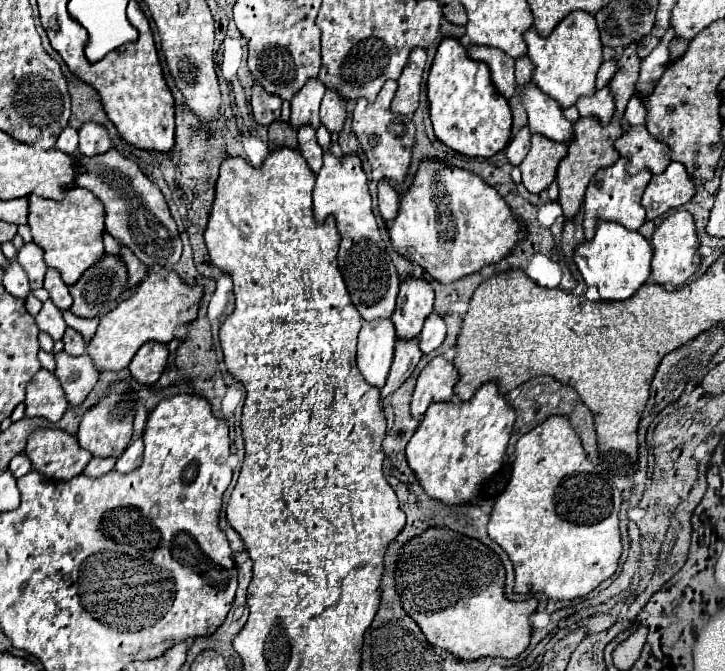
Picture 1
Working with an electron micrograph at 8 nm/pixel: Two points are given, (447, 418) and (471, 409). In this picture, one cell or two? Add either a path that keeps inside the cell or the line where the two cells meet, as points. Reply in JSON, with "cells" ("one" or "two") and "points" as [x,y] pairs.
{"cells":"one","points":[[461,420]]}

